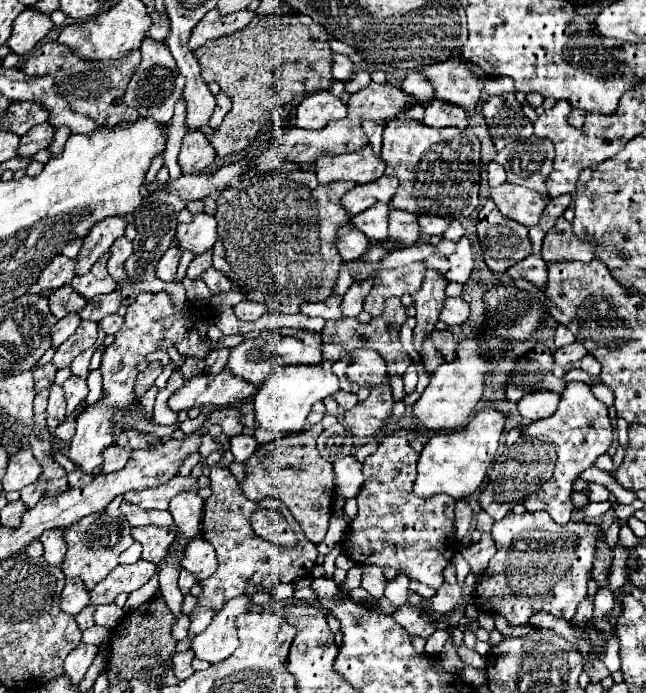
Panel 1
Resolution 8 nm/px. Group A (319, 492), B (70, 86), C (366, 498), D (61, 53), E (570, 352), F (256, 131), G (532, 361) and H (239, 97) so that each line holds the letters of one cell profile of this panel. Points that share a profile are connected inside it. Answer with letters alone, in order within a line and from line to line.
A
B D
C
E
F H
G

